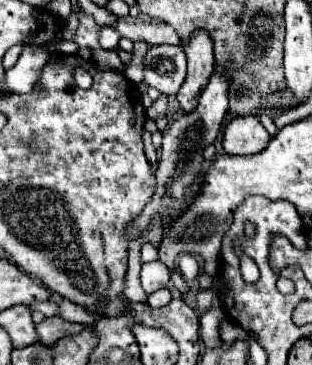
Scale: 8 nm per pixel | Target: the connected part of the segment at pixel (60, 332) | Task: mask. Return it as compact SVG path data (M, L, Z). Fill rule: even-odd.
M46 317L40 325L36 325L38 333L40 333L40 341L46 345L54 345L58 339L66 337L66 335L74 335L80 333L84 329L84 325L80 323L68 323L62 317Z

